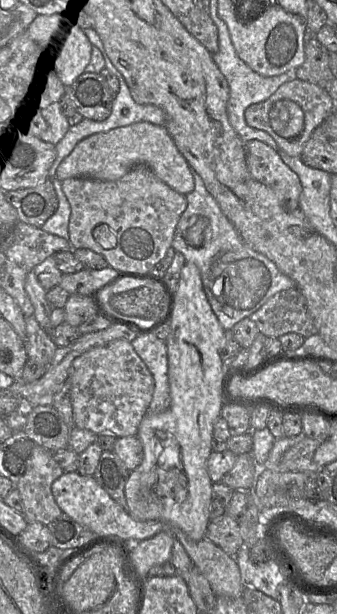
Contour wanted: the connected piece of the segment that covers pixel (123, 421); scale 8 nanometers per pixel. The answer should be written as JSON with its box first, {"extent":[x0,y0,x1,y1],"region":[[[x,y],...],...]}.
{"extent":[69,339,154,438],"region":[[[118,339],[83,353],[72,362],[69,379],[75,427],[90,430],[97,435],[102,433],[114,434],[117,438],[137,435],[138,425],[147,414],[152,400],[154,379],[131,342]]]}

